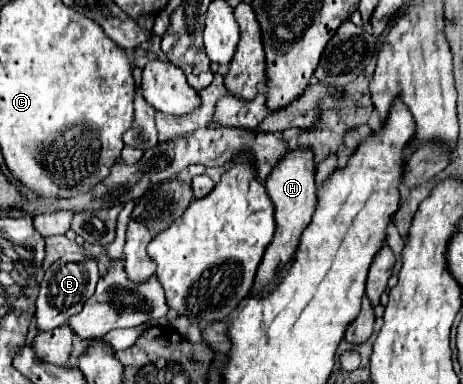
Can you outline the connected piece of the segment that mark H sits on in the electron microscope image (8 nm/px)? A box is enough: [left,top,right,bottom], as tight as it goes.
[248,147,316,297]

